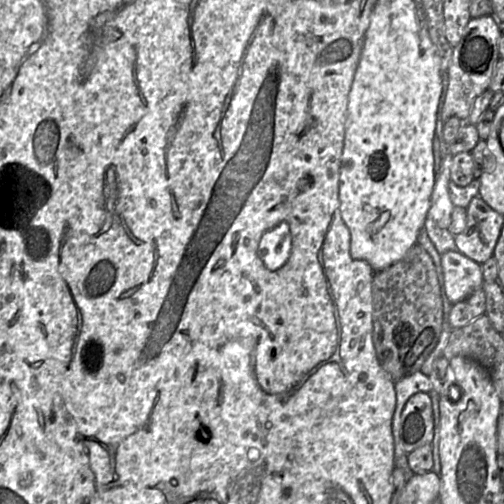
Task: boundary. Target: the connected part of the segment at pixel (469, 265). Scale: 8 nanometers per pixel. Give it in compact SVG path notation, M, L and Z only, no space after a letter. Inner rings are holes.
M457 250L441 255L444 288L448 300L454 304L464 300L484 283L482 265Z

